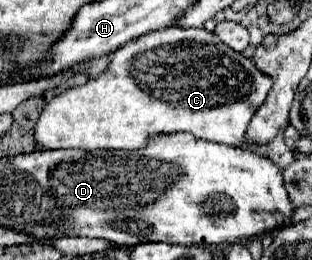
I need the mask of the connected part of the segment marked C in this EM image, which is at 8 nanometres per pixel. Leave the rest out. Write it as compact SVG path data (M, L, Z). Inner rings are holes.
M167 27L163 31L145 33L139 41L129 41L115 51L111 67L105 75L89 79L81 87L67 89L55 95L43 109L35 141L39 149L143 149L155 135L169 135L177 131L193 133L201 139L241 145L251 117L263 105L269 89L273 87L271 77L263 75L253 59L249 61L243 53L233 51L219 41L215 33L207 29L179 29Z

